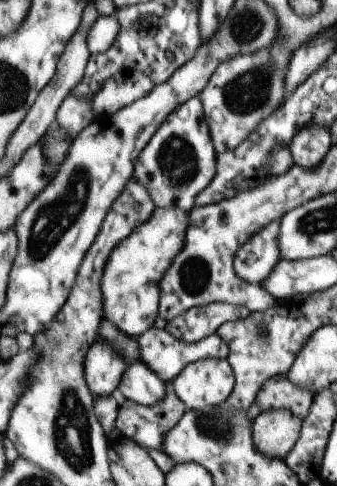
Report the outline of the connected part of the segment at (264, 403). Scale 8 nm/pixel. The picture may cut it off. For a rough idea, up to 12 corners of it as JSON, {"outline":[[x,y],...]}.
{"outline":[[285,375],[264,383],[254,403],[260,412],[286,409],[302,420],[313,395]]}

